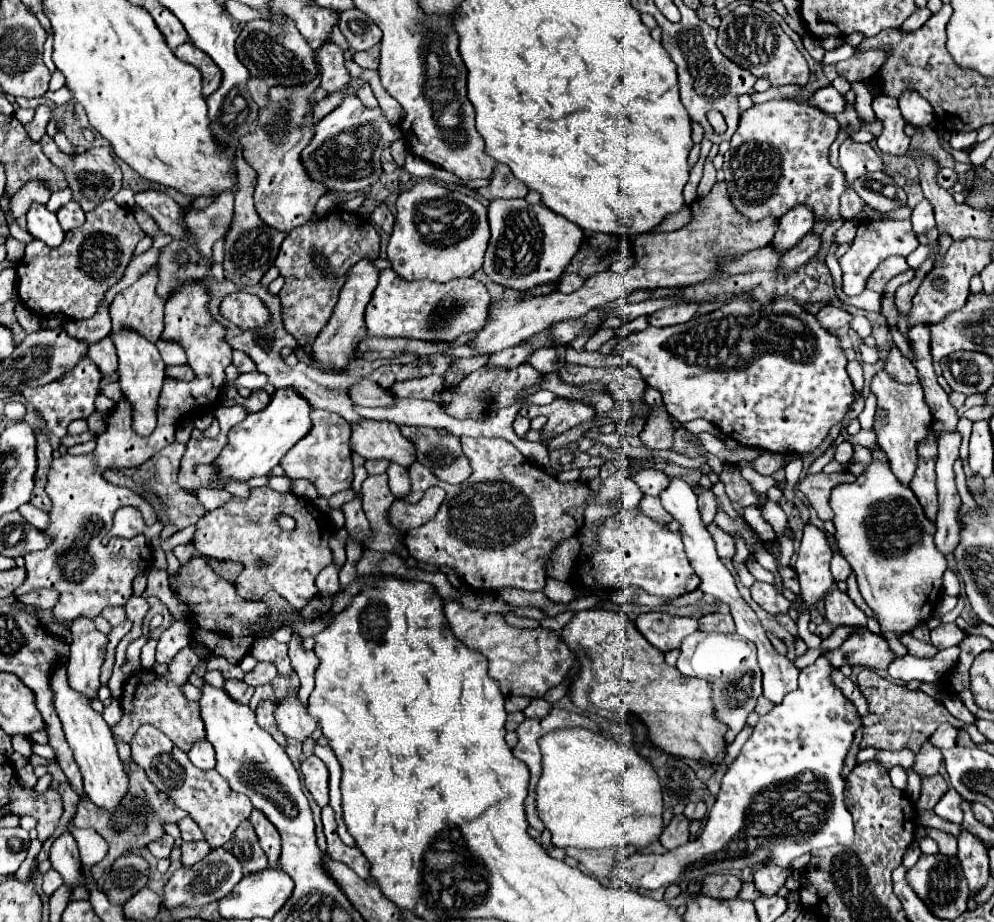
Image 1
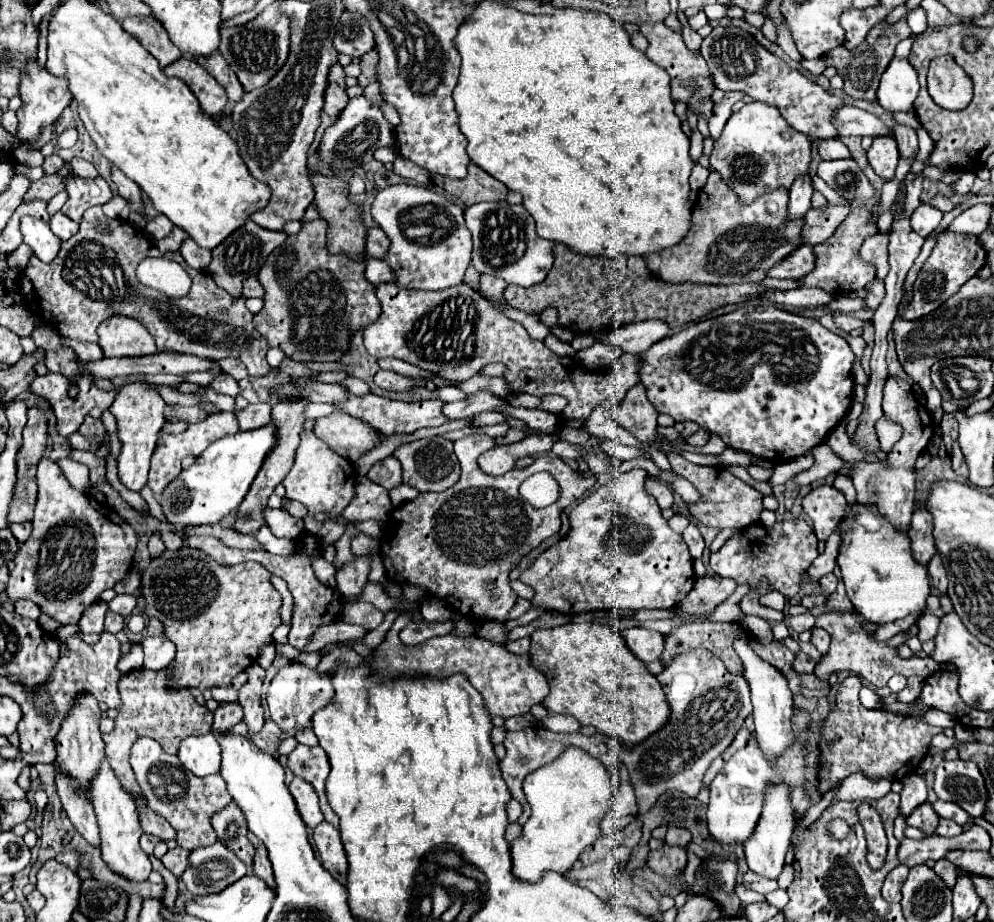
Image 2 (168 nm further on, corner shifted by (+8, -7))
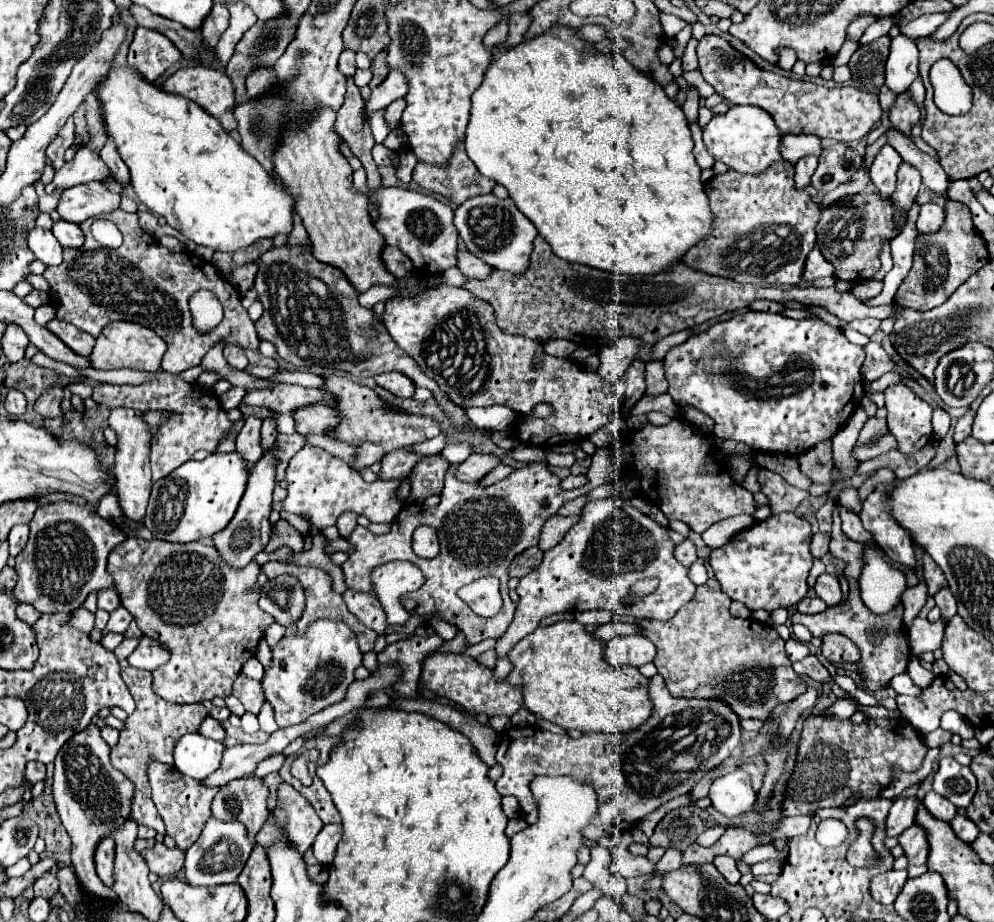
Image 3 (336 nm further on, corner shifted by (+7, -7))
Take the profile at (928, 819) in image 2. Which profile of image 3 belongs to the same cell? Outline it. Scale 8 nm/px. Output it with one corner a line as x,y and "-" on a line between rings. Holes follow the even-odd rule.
913,824
909,830
905,830
899,836
899,844
905,850
905,856
909,858
909,878
921,876
927,872
927,858
929,858
929,842
925,838
925,828

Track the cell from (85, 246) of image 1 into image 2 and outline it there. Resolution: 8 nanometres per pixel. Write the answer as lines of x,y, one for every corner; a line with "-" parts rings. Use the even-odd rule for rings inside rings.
102,206
84,212
78,234
62,242
62,248
52,262
46,264
36,256
30,258
22,272
20,292
34,314
56,326
66,338
82,342
98,342
98,324
114,314
122,314
142,322
154,336
160,352
188,352
208,360
234,356
246,364
250,376
268,374
272,370
266,362
266,338
254,330
252,314
244,306
244,298
234,298
218,288
208,272
190,268
180,252
170,252
170,260
182,264
190,274
190,292
182,298
158,294
138,282
136,266
152,254
160,256
160,250
156,246
152,248
146,234
140,228
134,228
128,220
112,220
112,234
96,232
96,220
106,220

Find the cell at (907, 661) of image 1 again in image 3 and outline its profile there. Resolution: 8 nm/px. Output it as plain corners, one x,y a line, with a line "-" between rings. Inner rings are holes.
907,672
903,674
897,674
893,680
891,680
891,688
897,692
897,694
911,694
911,696
917,696
921,692
921,688
917,688
913,684
913,680
909,678

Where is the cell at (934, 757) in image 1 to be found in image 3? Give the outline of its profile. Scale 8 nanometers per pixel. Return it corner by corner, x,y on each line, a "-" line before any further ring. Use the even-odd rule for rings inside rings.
917,796
897,798
889,810
889,816
887,816
887,834
899,836
903,830
913,826
919,804
921,804
921,800

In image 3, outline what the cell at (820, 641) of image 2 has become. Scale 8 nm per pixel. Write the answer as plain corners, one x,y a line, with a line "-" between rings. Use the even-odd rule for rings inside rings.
827,634
823,636
823,644
821,644
821,654
829,660
829,662
857,662
859,660
859,650
857,646
845,638
843,634

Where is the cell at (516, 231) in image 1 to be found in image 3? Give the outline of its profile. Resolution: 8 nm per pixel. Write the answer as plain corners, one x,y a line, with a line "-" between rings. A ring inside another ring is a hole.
493,194
471,198
455,210
455,226
467,250
485,264
511,274
523,274
523,270
529,268
533,240
539,236
539,230
523,216
511,198
499,200

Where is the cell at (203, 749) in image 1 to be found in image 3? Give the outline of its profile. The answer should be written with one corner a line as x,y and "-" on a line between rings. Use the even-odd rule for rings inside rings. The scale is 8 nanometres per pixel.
199,732
185,734
181,740
177,740
173,752
175,768
185,776
205,780
217,770
217,766
221,766
223,750
225,746
221,742
205,738

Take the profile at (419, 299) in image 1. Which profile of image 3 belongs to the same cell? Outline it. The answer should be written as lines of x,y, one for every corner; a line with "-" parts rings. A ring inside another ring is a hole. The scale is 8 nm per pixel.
437,286
437,288
423,290
413,298
389,298
385,302
383,326
393,338
393,342
401,350
405,350
429,378
433,378
439,384
439,388
451,398
453,404
461,408
505,404
511,410
515,410
519,416
527,416
537,402
549,402
555,408
555,414
551,418
517,422
515,434
521,442
527,442
527,444
549,446
563,440
581,442
579,438
591,436
603,424
611,422
613,416
619,416
621,410
633,408
637,400
645,394
645,362
635,360
621,380
605,382
599,374
585,370
577,362
547,354
543,350
543,344
537,340
505,334
497,326
497,320
493,318
493,308
489,306
489,302
477,298
475,294
469,294
469,290
465,288

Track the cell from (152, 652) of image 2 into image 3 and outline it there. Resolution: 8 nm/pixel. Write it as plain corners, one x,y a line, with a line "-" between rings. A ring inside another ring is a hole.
143,636
139,646
127,660
133,668
151,672
157,666
163,666
165,662
169,662
169,650
165,650
165,646
161,646
159,642
153,642
153,638

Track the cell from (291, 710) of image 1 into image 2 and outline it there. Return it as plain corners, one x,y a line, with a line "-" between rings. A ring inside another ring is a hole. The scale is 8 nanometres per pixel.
290,662
278,670
278,674
272,678
272,682
268,686
268,694
266,694
270,718
280,726
280,730
308,726
314,712
324,708
332,698
334,698
332,674
312,670
312,668
308,668
304,664
296,664
296,662

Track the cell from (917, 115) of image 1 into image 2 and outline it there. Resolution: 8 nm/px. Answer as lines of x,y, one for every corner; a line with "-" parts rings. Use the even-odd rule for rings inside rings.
892,58
892,62
880,78
878,102
888,112
908,112
914,106
918,90
918,74
910,60

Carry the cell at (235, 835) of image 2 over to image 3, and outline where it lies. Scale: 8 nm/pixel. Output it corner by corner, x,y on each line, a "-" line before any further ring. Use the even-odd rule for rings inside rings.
255,774
233,780
215,796
211,806
213,818
225,822
237,820
247,828
249,838
255,838
267,820
267,794
267,786

